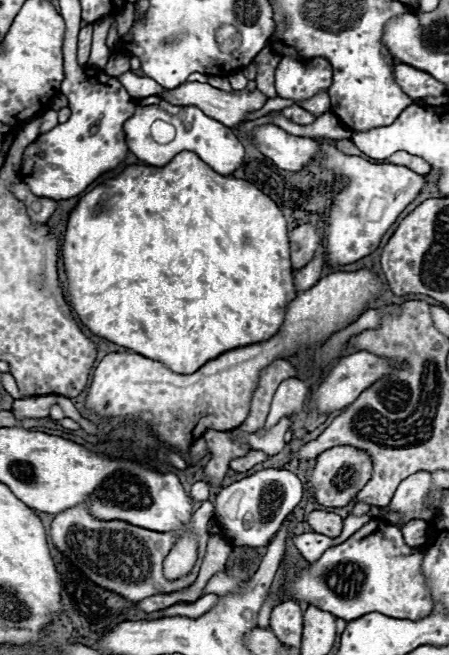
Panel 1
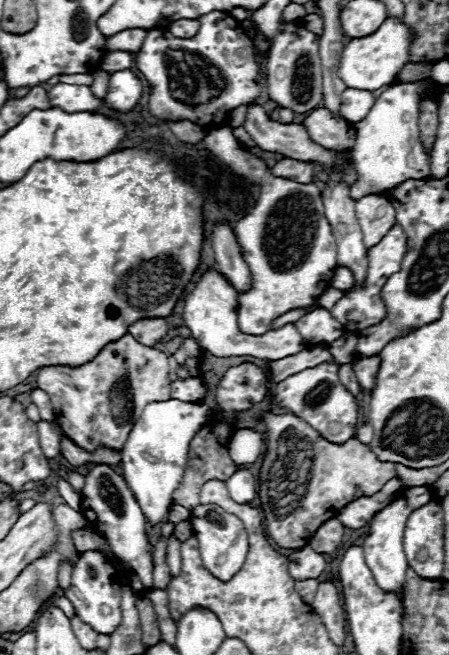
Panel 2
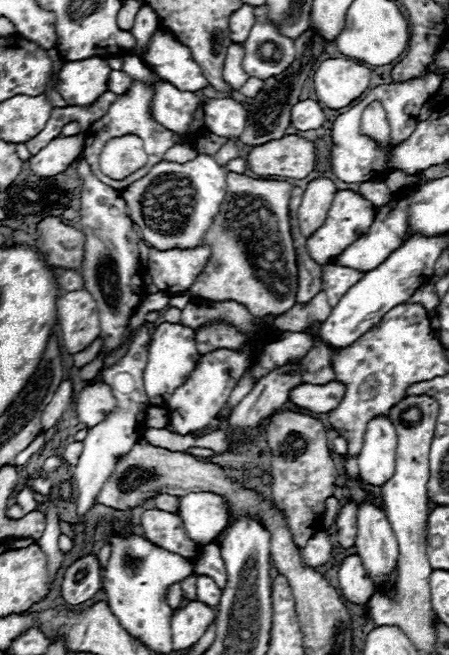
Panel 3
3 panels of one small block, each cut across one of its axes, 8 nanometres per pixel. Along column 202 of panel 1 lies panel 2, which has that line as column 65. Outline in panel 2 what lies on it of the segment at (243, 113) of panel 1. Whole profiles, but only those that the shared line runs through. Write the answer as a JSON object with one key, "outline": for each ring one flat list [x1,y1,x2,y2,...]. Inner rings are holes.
{"outline":[[56,84,48,90,48,100,52,108,62,108,64,112,94,112,102,102,92,96,88,86]]}

